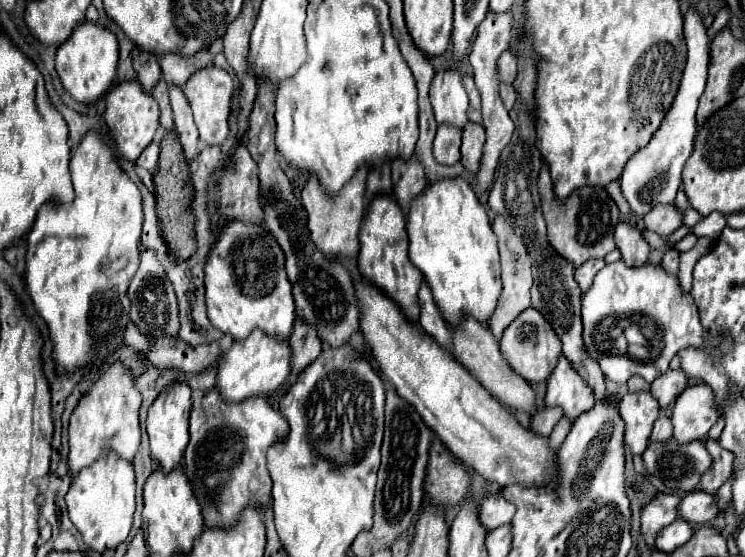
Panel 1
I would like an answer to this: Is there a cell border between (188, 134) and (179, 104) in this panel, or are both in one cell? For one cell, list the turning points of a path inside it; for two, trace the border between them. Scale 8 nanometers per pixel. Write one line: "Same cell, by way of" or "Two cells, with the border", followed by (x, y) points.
Same cell, by way of (181, 119)

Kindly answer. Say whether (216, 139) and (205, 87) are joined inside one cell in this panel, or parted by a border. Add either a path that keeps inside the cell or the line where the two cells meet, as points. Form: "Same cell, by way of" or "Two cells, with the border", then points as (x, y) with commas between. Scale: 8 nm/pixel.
Same cell, by way of (210, 140)

